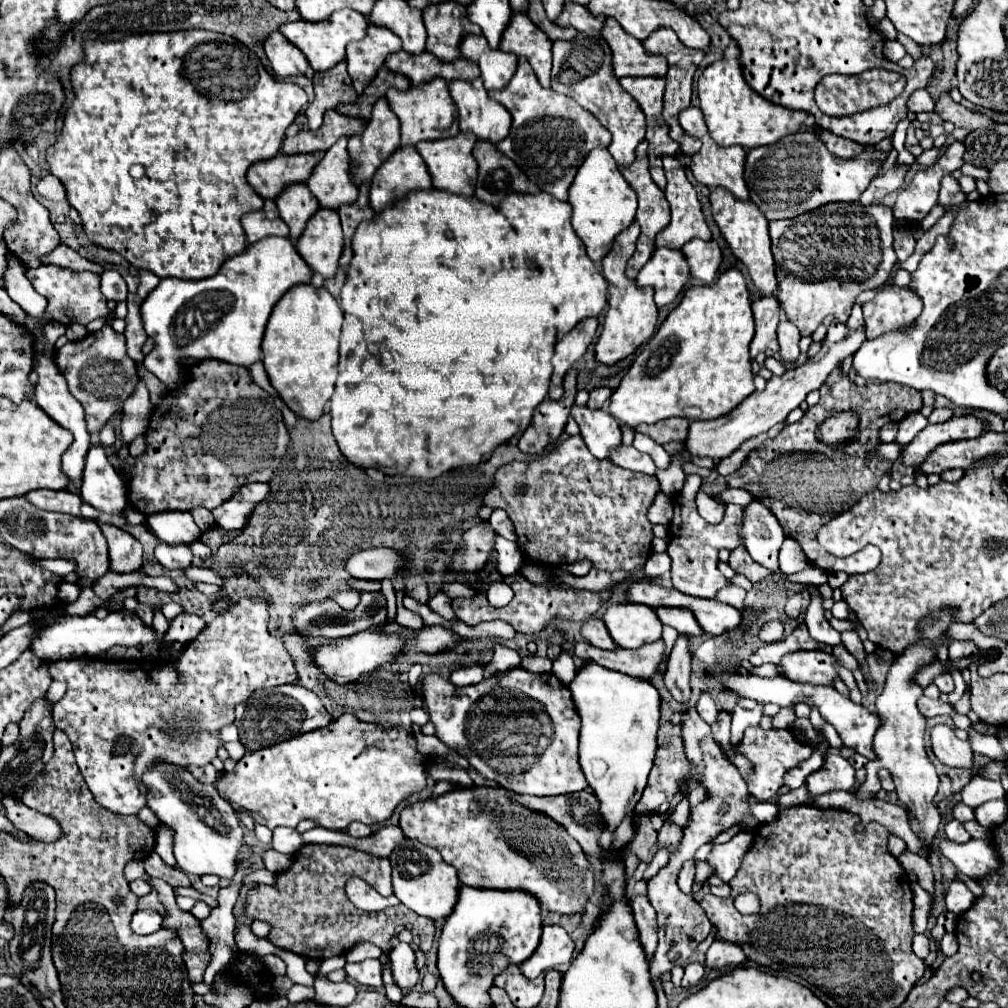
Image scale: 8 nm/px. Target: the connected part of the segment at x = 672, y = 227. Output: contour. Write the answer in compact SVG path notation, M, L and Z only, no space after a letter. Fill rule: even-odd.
M664 157L664 173L668 179L668 185L664 189L664 195L670 203L672 209L672 219L668 223L668 229L662 229L656 237L656 247L668 247L668 249L682 249L682 245L686 245L692 239L702 239L702 241L710 241L710 229L706 225L706 219L702 215L702 207L698 201L698 195L694 191L694 187L690 185L690 181L684 175L682 165L678 163L676 157Z

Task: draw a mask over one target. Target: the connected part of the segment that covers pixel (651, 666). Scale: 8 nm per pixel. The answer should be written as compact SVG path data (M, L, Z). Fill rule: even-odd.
M580 641L574 645L574 653L582 659L594 659L598 661L598 665L604 665L608 669L626 673L626 675L634 675L634 677L642 677L642 679L650 679L654 673L658 673L658 667L664 663L666 659L666 645L664 641L654 641L648 645L642 645L638 649L614 649L614 651L602 651L594 645L590 645L588 641Z

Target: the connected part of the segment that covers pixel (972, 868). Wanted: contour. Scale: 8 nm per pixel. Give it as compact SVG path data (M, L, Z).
M938 839L936 845L938 845L938 851L944 857L948 857L956 869L960 869L972 879L980 879L990 869L1000 865L1000 857L994 853L994 847L990 847L986 839L970 839L966 843Z

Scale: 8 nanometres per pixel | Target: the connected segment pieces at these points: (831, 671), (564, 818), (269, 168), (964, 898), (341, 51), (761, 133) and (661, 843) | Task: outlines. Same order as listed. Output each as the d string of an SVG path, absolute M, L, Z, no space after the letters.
M826 651L790 653L780 661L780 675L792 681L806 681L808 685L834 685L838 677L836 667L842 667L838 657Z
M582 789L578 793L568 793L568 795L562 795L562 797L532 797L532 795L520 795L518 799L522 805L534 809L534 811L542 811L546 813L548 817L552 817L554 821L558 821L568 833L570 837L574 837L586 855L594 855L596 859L608 859L608 857L616 857L614 853L604 853L604 849L600 847L600 835L606 827L606 821L600 813L600 801L596 799L594 791L592 789Z
M324 153L310 155L276 155L268 161L258 161L248 169L248 183L262 199L276 199L288 185L306 183Z
M952 881L952 885L946 891L946 909L950 913L964 913L970 905L972 905L972 893L968 891L968 887L962 881Z
M340 9L340 11L332 13L332 21L328 21L328 19L320 21L320 23L294 21L294 23L282 25L280 33L304 53L304 57L308 59L308 63L314 71L326 71L332 65L338 65L340 61L344 61L346 45L354 39L358 41L358 39L366 37L366 29L368 29L368 21L364 15L360 15L354 9Z
M720 59L708 65L698 79L698 97L704 121L708 125L708 133L722 147L740 145L744 149L754 149L762 145L774 145L774 141L780 141L790 133L802 131L808 117L802 111L774 105L772 101L750 89L744 81L742 65L738 59Z
M666 821L664 827L658 831L658 849L660 849L660 847L674 849L674 847L680 845L680 843L682 843L682 829Z

